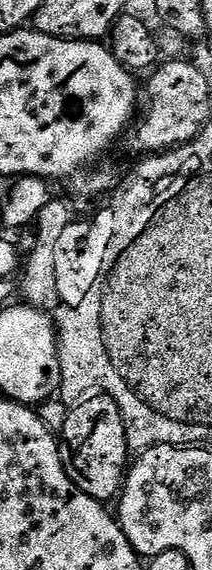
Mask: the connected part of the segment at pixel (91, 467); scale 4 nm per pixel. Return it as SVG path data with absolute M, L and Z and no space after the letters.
M95 393L76 403L65 417L61 443L66 448L63 451L63 468L77 489L100 501L114 500L120 494L129 467L129 452L127 430L115 400L105 394Z

